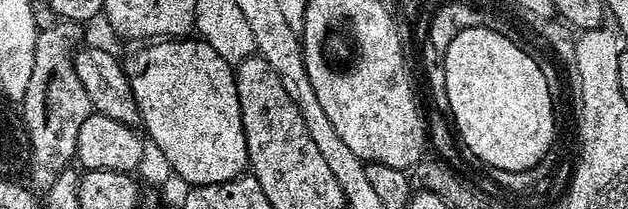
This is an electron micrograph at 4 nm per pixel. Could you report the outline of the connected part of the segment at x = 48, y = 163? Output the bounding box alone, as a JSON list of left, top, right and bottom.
[21,20,93,191]

